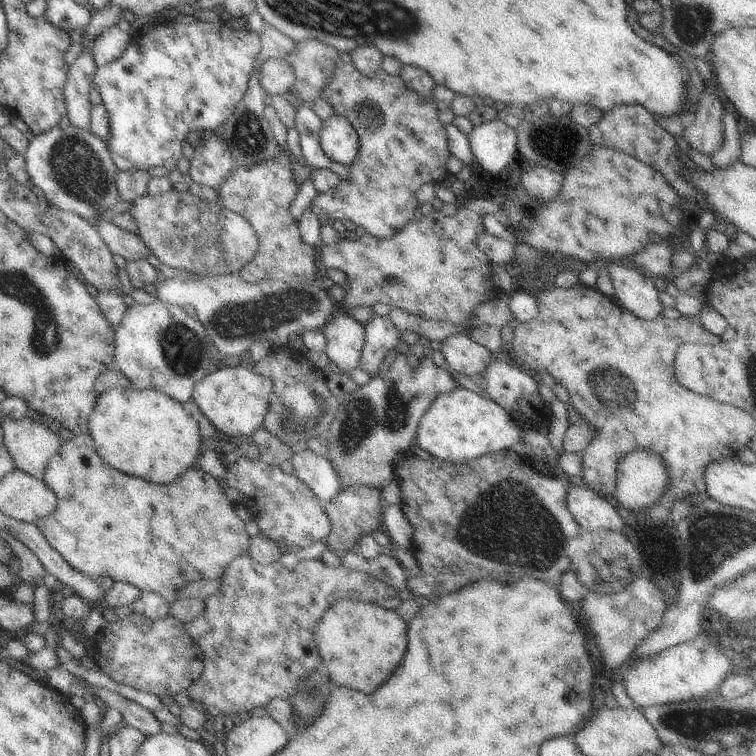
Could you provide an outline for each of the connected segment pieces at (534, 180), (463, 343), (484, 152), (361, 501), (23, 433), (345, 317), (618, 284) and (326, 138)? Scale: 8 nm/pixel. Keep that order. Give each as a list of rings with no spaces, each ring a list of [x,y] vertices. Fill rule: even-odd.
[[[536,165],[521,174],[521,185],[538,200],[552,202],[564,184],[565,176],[546,166]]]
[[[469,333],[447,337],[440,351],[444,355],[451,372],[459,372],[477,380],[489,368],[491,353],[471,340]]]
[[[499,118],[475,126],[467,136],[475,160],[492,174],[498,174],[520,157],[517,130]]]
[[[352,484],[342,488],[334,498],[324,504],[324,510],[331,521],[330,535],[324,542],[339,559],[344,558],[349,551],[355,552],[362,537],[383,528],[384,510],[381,508],[383,501],[381,492],[382,489],[375,487]]]
[[[28,416],[20,421],[4,417],[1,426],[3,446],[10,454],[15,467],[44,481],[48,464],[56,454],[60,453],[64,444],[60,436]]]
[[[341,309],[322,330],[327,339],[325,353],[346,375],[359,368],[365,342],[364,324]]]
[[[617,262],[606,269],[605,278],[611,280],[610,292],[620,299],[624,309],[644,320],[652,320],[663,312],[663,305],[654,276],[638,273],[628,263]]]
[[[338,114],[330,116],[322,123],[319,143],[330,160],[342,165],[352,164],[360,148],[358,132],[344,116]]]

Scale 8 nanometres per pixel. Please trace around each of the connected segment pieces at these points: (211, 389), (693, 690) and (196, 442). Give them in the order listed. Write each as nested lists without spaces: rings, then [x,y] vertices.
[[[234,366],[211,369],[193,389],[192,400],[198,405],[199,414],[205,416],[217,430],[233,438],[252,438],[264,425],[273,396],[273,383],[255,374],[250,367]]]
[[[698,636],[671,646],[652,658],[632,662],[631,667],[624,674],[624,684],[634,706],[645,709],[649,706],[680,704],[713,697],[717,695],[720,684],[733,670],[730,660],[721,651],[721,647]]]
[[[120,386],[110,388],[98,396],[90,414],[88,429],[95,444],[95,452],[105,464],[119,472],[160,485],[171,484],[181,478],[198,462],[205,448],[199,424],[193,416],[184,410],[180,402],[155,389],[128,389]]]

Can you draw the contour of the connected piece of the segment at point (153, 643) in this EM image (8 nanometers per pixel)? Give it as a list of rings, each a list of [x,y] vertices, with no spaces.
[[[132,613],[109,623],[105,630],[98,632],[92,639],[96,648],[90,656],[99,670],[117,683],[159,698],[185,692],[203,670],[201,649],[188,637],[184,624],[171,614],[159,620],[151,620]]]

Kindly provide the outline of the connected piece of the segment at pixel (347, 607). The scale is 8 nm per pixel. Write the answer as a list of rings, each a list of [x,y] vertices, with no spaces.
[[[343,599],[326,612],[313,638],[322,660],[321,668],[332,683],[372,694],[402,662],[408,644],[406,632],[408,624],[383,604]]]

